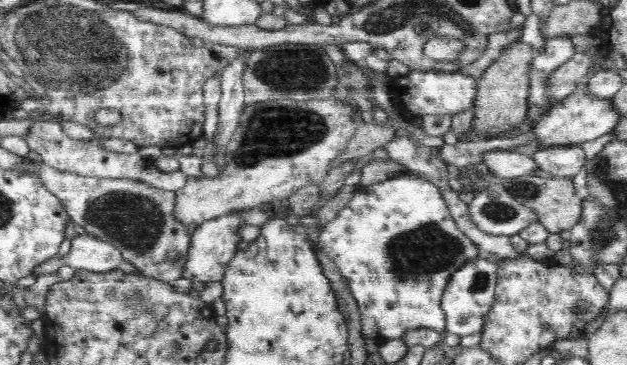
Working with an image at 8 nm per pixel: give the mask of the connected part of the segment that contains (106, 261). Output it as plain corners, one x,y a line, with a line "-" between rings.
91,234
77,235
72,239
71,251
66,256
55,256
33,269
34,276
56,273
60,266
71,266
75,270
89,269
107,272
123,262
122,253
112,245
102,242

